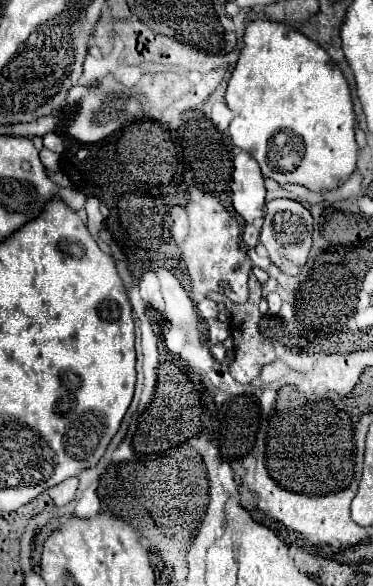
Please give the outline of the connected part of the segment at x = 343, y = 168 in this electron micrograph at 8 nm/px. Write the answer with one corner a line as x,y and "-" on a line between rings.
251,21
243,41
245,45
227,87
227,105
233,111
233,121
229,125
233,143
257,159
263,177
269,177
279,185
295,183
317,193
337,189
355,171
357,161
355,111
343,73
317,41
311,41
291,25

